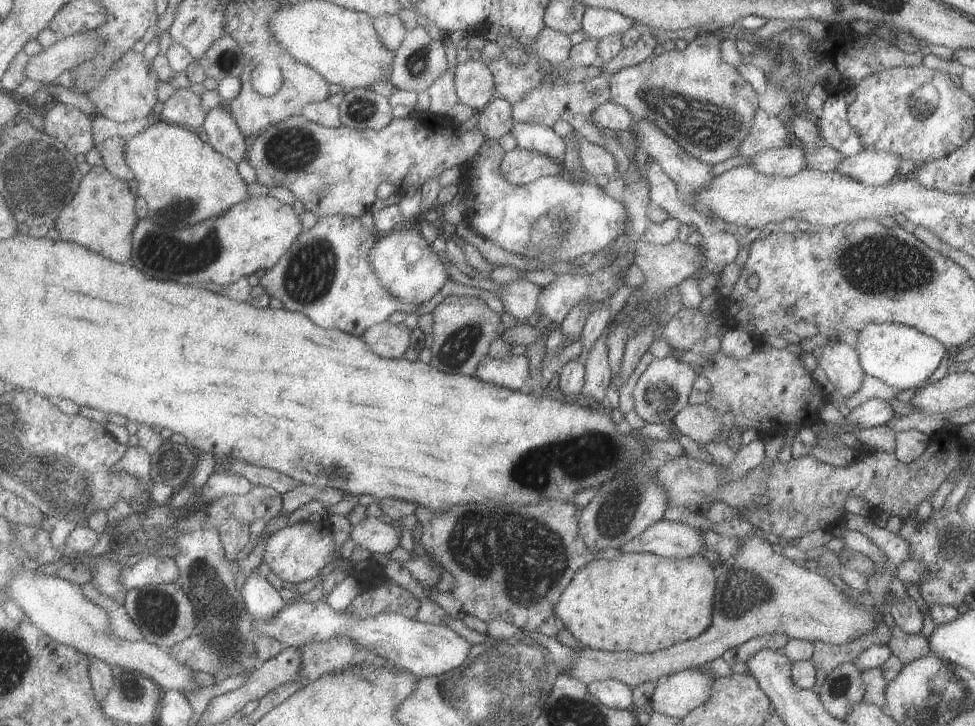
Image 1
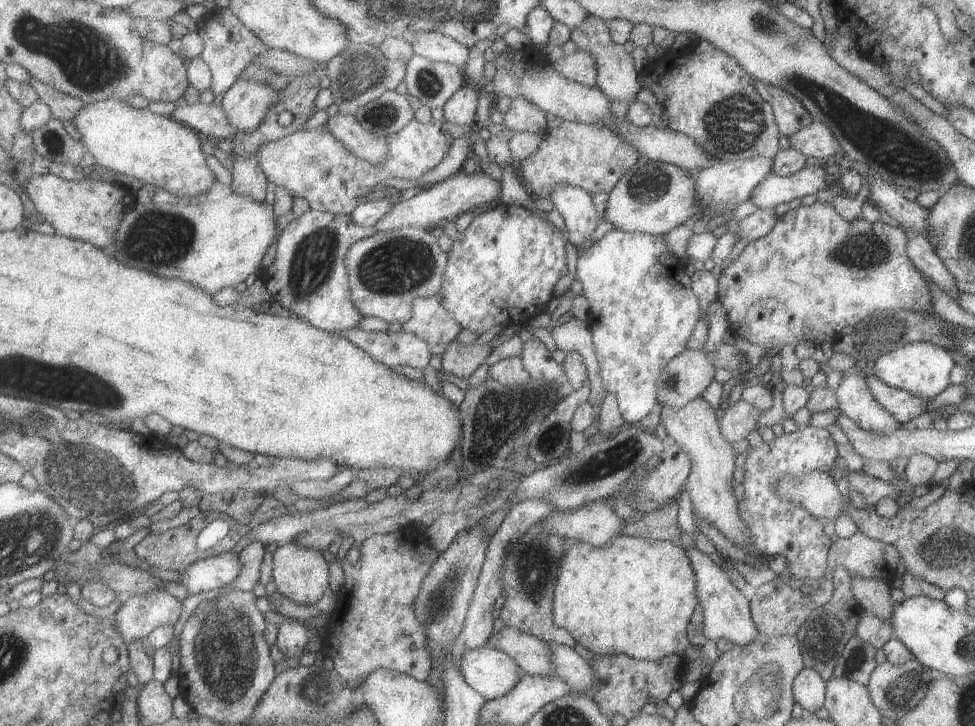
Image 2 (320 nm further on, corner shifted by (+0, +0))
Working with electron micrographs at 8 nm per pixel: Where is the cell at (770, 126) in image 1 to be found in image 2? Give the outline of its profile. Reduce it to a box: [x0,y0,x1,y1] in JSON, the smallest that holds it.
[788,119,840,159]

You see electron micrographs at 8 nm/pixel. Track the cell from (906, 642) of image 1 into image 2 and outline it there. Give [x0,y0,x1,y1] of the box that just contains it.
[850,576,893,624]

